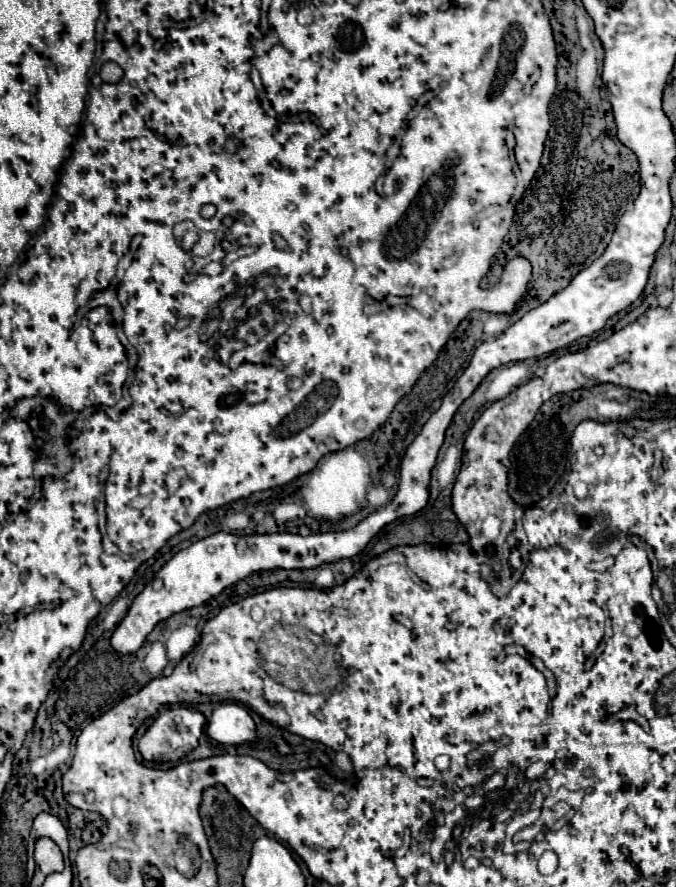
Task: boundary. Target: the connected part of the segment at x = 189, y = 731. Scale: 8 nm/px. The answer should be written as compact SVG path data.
M178 707L178 709L168 709L164 713L160 713L156 717L156 721L148 727L148 731L142 735L142 739L138 741L138 751L146 761L180 761L182 757L186 757L192 749L198 747L198 737L202 735L202 727L204 727L206 719L202 713L186 709L186 707Z

